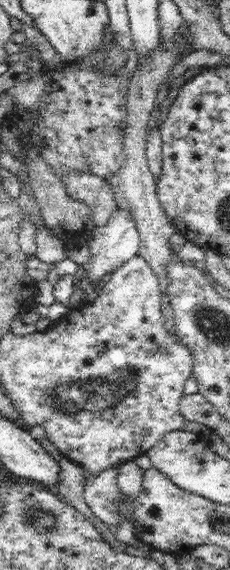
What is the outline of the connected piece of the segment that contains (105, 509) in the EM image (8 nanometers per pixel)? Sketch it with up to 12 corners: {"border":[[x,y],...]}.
{"border":[[116,468],[86,478],[83,492],[93,515],[114,534],[123,501]]}

